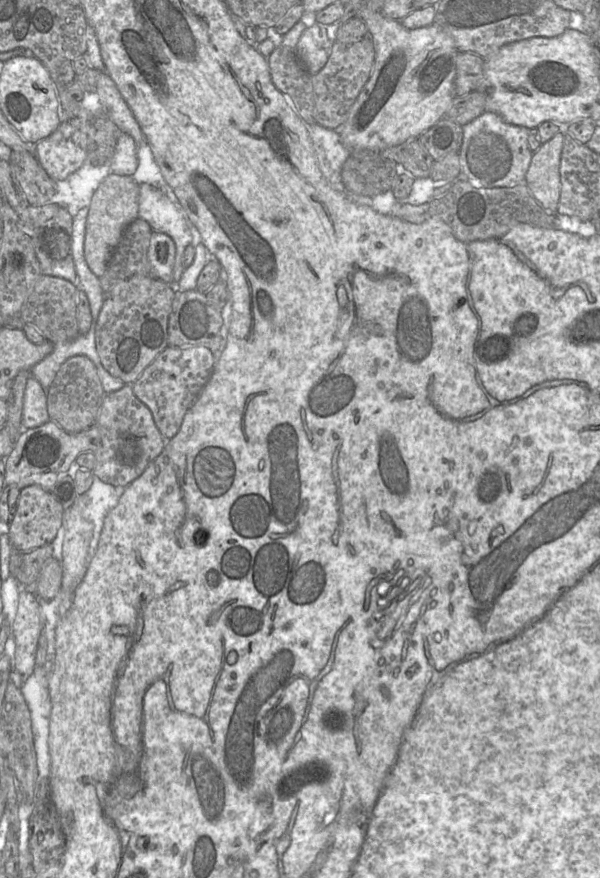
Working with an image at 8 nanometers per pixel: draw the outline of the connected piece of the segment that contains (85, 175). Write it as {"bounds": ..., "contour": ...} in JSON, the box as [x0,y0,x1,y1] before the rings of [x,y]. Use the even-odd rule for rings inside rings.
{"bounds":[50,161,112,217],"contour":[[[110,161],[103,165],[93,166],[90,164],[84,164],[77,171],[70,174],[66,179],[56,181],[56,192],[50,199],[50,203],[57,204],[61,208],[65,208],[72,217],[84,207],[89,207],[93,194],[99,187],[101,182],[112,173]]]}

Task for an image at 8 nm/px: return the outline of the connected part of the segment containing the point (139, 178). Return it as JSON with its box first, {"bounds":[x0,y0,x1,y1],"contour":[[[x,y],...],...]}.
{"bounds":[132,142,175,199],"contour":[[[142,142],[137,146],[137,160],[138,167],[132,175],[133,179],[139,185],[150,184],[162,190],[168,198],[175,199],[175,195],[164,180],[147,142]]]}

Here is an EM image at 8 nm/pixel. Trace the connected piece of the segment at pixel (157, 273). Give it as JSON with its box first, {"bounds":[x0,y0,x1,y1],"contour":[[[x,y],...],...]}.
{"bounds":[147,232,175,284],"contour":[[[152,232],[147,257],[153,277],[167,284],[173,284],[175,251],[175,243],[170,236]]]}

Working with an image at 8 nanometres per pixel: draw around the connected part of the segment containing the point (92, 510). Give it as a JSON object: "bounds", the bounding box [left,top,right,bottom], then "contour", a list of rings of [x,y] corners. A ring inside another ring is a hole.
{"bounds":[75,476,125,551],"contour":[[[93,476],[91,487],[78,495],[75,502],[79,504],[79,511],[93,523],[93,538],[91,547],[96,551],[106,515],[118,504],[125,491],[123,486],[112,486]]]}

